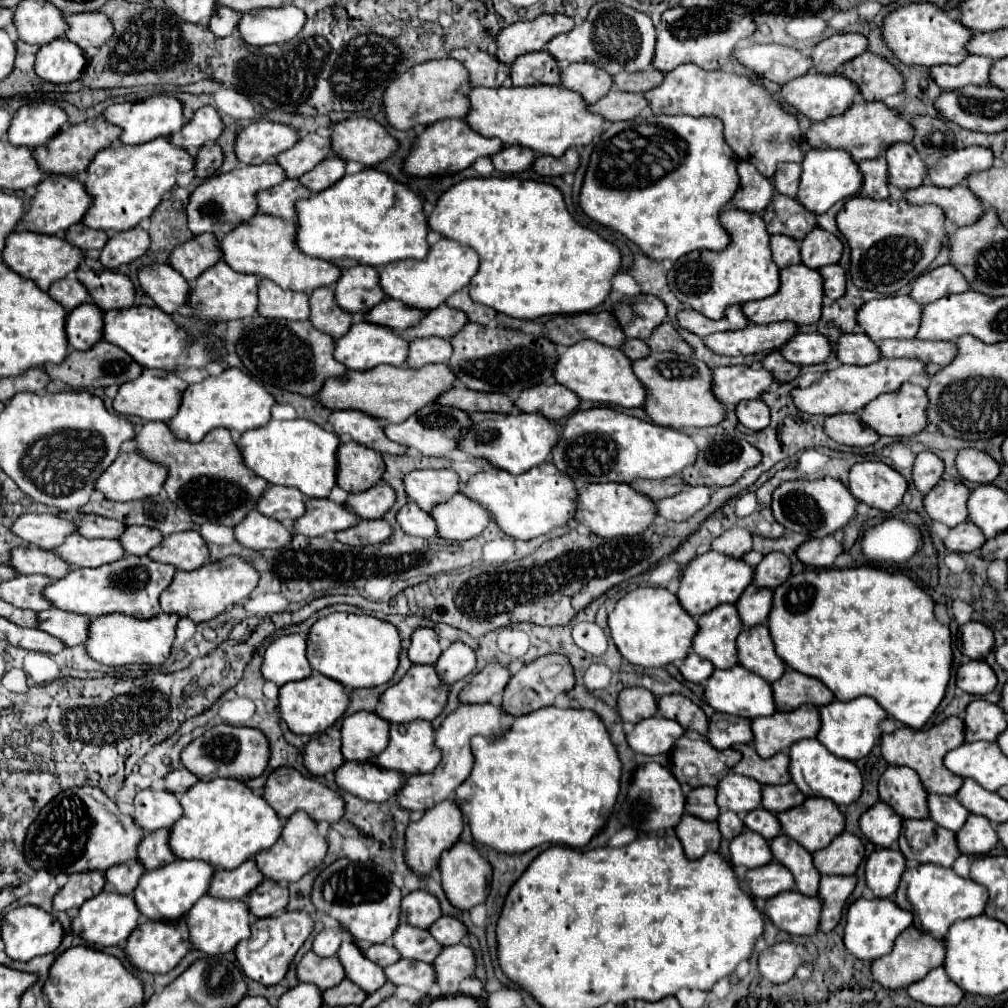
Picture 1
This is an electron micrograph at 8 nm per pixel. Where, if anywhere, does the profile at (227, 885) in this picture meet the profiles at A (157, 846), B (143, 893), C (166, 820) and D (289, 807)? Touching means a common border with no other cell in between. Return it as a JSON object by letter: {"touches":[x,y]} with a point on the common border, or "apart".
{"A":"apart","B":{"touches":[210,880]},"C":"apart","D":"apart"}

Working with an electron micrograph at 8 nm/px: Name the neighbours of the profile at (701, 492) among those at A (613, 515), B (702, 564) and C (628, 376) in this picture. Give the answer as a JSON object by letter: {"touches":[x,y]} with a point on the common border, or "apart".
{"A":{"touches":[655,509]},"B":"apart","C":"apart"}

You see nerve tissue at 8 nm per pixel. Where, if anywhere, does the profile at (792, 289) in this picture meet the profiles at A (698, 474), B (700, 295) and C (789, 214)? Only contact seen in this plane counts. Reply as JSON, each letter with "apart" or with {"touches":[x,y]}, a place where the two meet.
{"A":"apart","B":{"touches":[766,296]},"C":"apart"}

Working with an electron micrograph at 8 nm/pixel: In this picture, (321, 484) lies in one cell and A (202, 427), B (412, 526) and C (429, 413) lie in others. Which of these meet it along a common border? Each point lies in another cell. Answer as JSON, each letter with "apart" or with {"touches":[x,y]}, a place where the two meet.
{"A":{"touches":[252,428]},"B":"apart","C":"apart"}

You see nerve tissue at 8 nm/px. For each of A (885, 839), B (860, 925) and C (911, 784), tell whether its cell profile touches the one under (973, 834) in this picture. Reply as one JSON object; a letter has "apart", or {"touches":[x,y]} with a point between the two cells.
{"A":"apart","B":"apart","C":"apart"}

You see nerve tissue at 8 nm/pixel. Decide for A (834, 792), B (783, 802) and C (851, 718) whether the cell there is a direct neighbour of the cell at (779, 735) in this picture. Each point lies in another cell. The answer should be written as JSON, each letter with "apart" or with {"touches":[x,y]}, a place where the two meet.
{"A":{"touches":[800,740]},"B":"apart","C":{"touches":[819,722]}}

